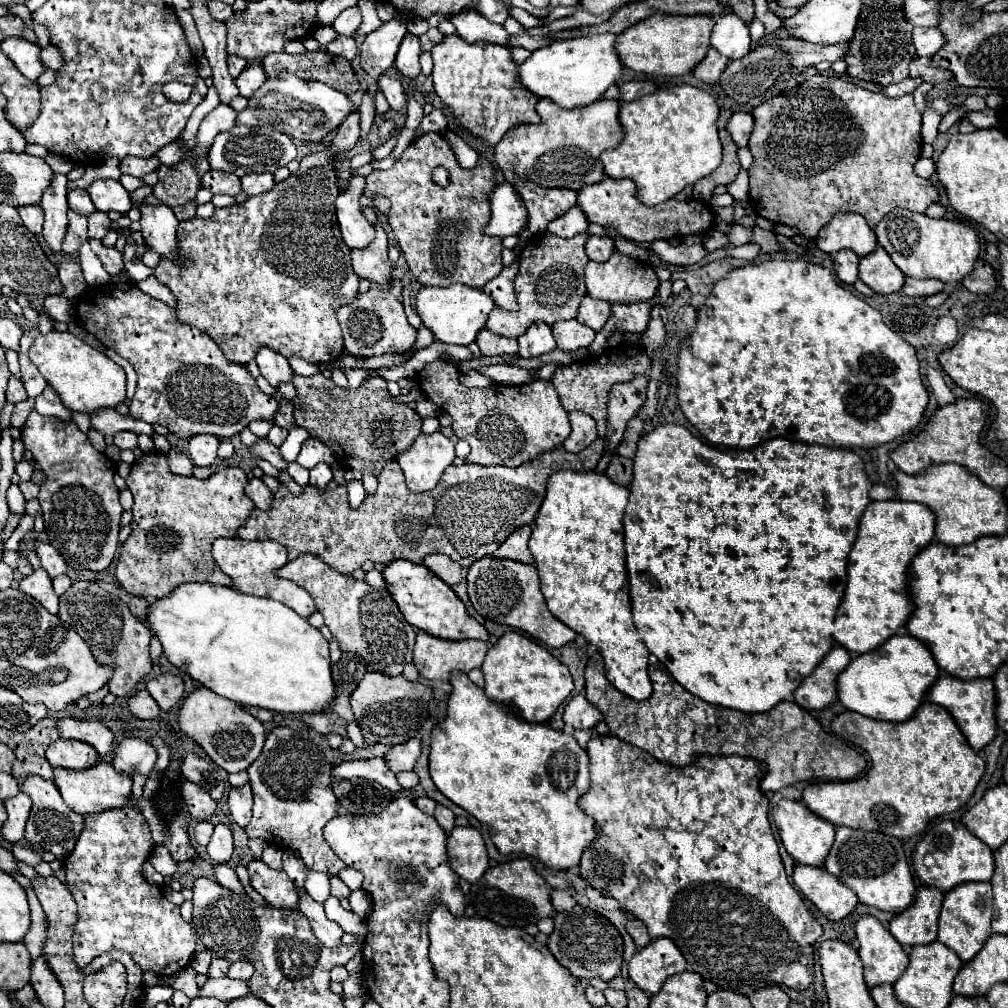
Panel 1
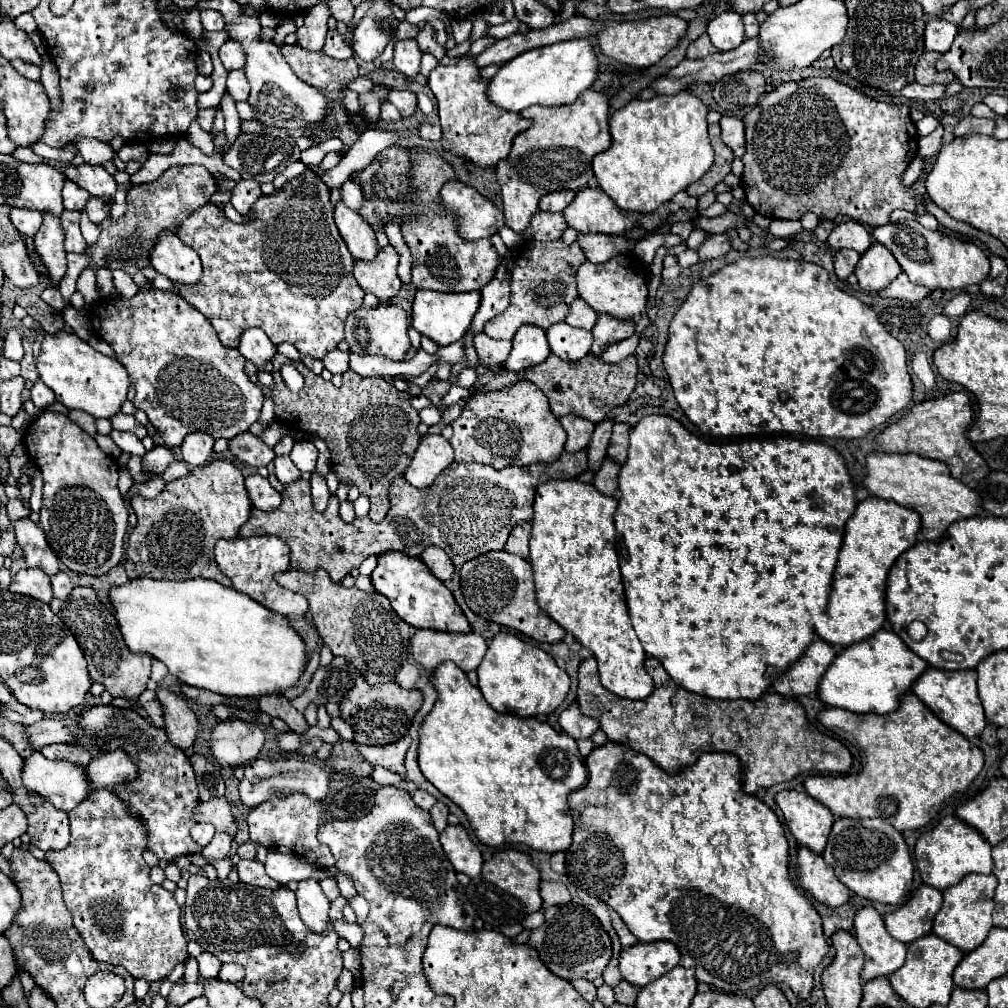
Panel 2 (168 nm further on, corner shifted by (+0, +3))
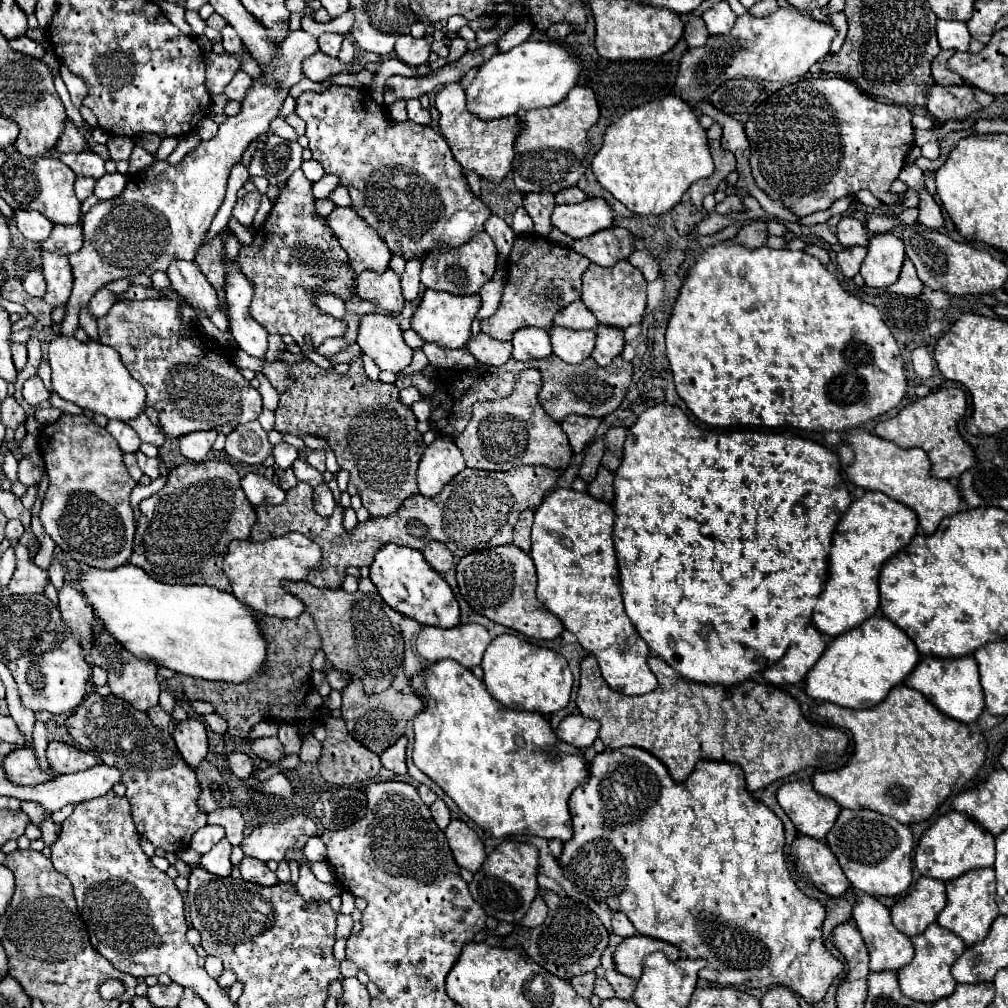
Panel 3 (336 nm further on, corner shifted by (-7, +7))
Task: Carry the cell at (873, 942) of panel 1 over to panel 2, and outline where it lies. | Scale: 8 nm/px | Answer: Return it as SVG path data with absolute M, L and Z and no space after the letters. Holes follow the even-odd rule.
M865 906L857 912L855 938L865 954L865 964L861 970L863 982L877 976L887 976L905 964L907 946L885 930L883 918L873 906Z

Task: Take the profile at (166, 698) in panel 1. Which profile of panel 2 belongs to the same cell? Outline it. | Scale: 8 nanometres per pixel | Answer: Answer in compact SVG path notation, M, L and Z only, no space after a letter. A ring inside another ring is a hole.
M157 688L157 700L163 706L165 730L169 734L169 740L173 740L173 744L181 750L191 748L199 722L193 710L187 706L185 698L167 688Z

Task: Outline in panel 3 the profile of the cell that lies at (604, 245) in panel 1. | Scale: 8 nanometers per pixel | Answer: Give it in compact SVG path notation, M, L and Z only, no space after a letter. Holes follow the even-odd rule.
M606 228L592 236L574 240L572 250L586 256L590 262L598 266L612 266L620 260L626 260L634 252L634 238L624 228Z

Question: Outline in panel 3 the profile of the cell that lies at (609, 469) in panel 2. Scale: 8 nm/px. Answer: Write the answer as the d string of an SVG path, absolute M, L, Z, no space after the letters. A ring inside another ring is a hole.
M604 466L598 470L596 478L590 482L588 486L588 494L600 502L612 502L614 500L614 488L612 488L612 482L614 482L614 474L610 470L606 470Z

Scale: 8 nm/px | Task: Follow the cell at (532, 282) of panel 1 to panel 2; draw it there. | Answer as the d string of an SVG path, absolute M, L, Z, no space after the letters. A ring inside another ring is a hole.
M563 238L553 242L525 240L511 272L511 304L505 314L493 318L485 324L485 334L495 340L511 340L523 324L535 324L547 330L551 324L563 322L569 312L571 302L579 296L575 274L577 268L585 262L585 254L577 242L565 244Z

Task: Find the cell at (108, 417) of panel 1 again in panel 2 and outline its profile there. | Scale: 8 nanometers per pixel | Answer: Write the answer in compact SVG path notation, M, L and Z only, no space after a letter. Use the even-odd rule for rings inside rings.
M117 412L117 414L111 418L111 424L113 424L115 430L129 430L129 432L133 432L137 438L145 438L145 436L147 436L145 426L141 426L131 414Z

